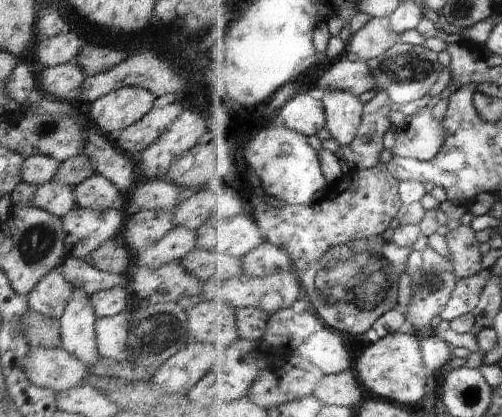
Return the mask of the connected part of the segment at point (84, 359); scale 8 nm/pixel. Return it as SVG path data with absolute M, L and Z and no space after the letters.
M74 289L60 320L60 347L89 369L99 359L95 322L98 317L93 311L89 296Z

